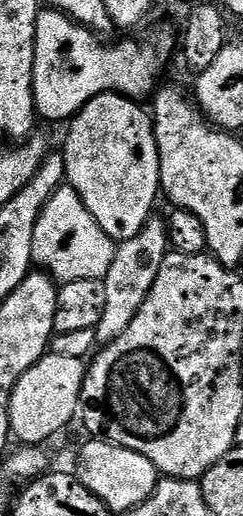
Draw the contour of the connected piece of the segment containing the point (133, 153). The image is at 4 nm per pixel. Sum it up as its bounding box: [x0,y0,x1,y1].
[61,92,161,243]

